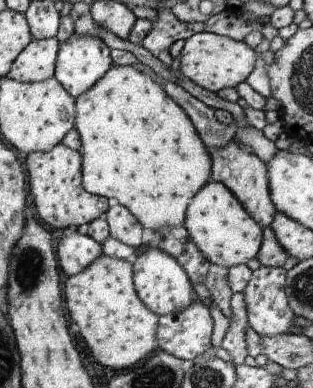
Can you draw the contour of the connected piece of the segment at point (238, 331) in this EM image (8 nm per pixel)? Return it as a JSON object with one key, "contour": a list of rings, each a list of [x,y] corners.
{"contour":[[[243,292],[232,295],[231,311],[233,317],[231,317],[225,338],[221,341],[221,346],[229,352],[235,365],[239,366],[245,364],[245,358],[248,356],[245,343],[245,328],[248,326],[248,318]]]}

